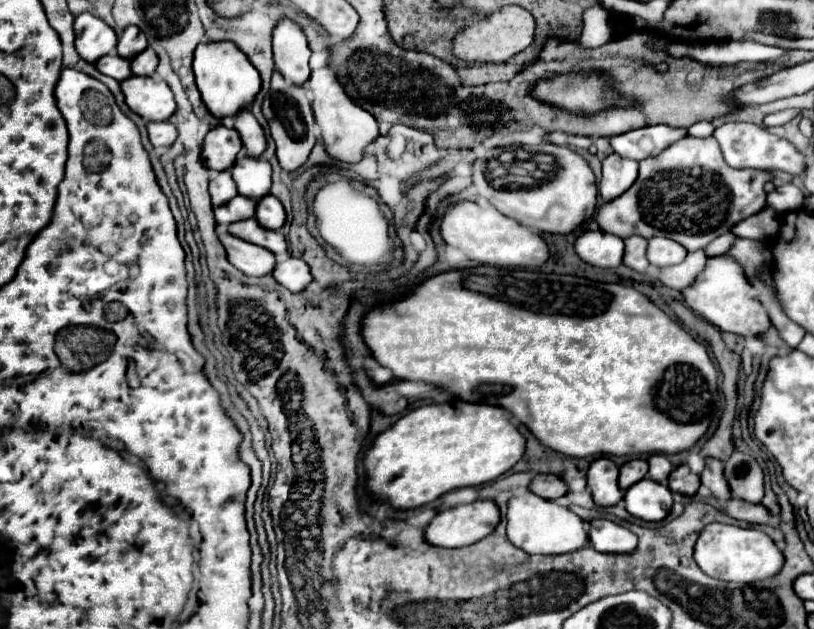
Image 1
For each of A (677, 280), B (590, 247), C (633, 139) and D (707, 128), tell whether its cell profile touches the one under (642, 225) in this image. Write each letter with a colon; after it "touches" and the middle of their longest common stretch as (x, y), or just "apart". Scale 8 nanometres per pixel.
A: touches (696, 250)
B: touches (612, 234)
C: touches (664, 149)
D: touches (699, 137)

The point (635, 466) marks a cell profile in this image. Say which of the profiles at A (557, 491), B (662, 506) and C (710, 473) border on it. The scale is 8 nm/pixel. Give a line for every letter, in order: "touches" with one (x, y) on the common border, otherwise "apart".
A: apart
B: touches (635, 482)
C: apart

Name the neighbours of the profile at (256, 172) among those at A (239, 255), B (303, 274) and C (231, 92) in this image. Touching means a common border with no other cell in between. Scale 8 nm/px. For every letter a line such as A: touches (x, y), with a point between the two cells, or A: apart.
A: apart
B: apart
C: apart

